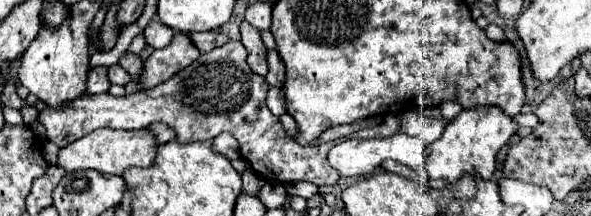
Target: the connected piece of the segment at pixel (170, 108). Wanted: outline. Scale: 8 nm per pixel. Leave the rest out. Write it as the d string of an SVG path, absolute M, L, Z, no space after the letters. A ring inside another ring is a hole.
M227 42L223 46L219 46L217 50L211 50L203 56L199 56L197 62L189 64L187 68L183 68L181 72L177 72L173 78L169 78L167 82L161 82L149 90L141 90L135 94L125 94L125 96L111 96L111 94L93 94L93 96L85 96L79 98L77 102L73 102L73 106L69 106L69 110L43 110L39 114L39 122L47 128L47 140L57 144L59 148L71 144L77 138L83 138L85 134L97 130L97 128L113 128L113 130L139 130L139 128L147 128L153 122L163 122L169 128L175 130L177 134L177 142L193 142L193 140L209 140L215 138L219 132L229 130L241 148L243 158L247 158L251 162L251 168L263 176L265 180L275 180L275 182L299 182L299 180L307 180L313 182L315 186L329 186L335 184L339 180L339 174L327 164L327 152L339 142L327 142L321 146L299 146L293 138L289 138L279 122L277 116L271 114L271 110L265 104L267 98L267 82L263 76L257 76L249 70L247 62L247 50L241 42Z

